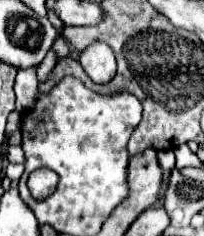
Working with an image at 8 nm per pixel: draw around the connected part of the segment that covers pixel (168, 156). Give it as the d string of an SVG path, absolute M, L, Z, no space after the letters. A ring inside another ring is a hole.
M160 150L157 151L157 158L158 163L160 164L160 167L164 171L167 171L168 173L171 172L175 168L175 155L172 150Z

